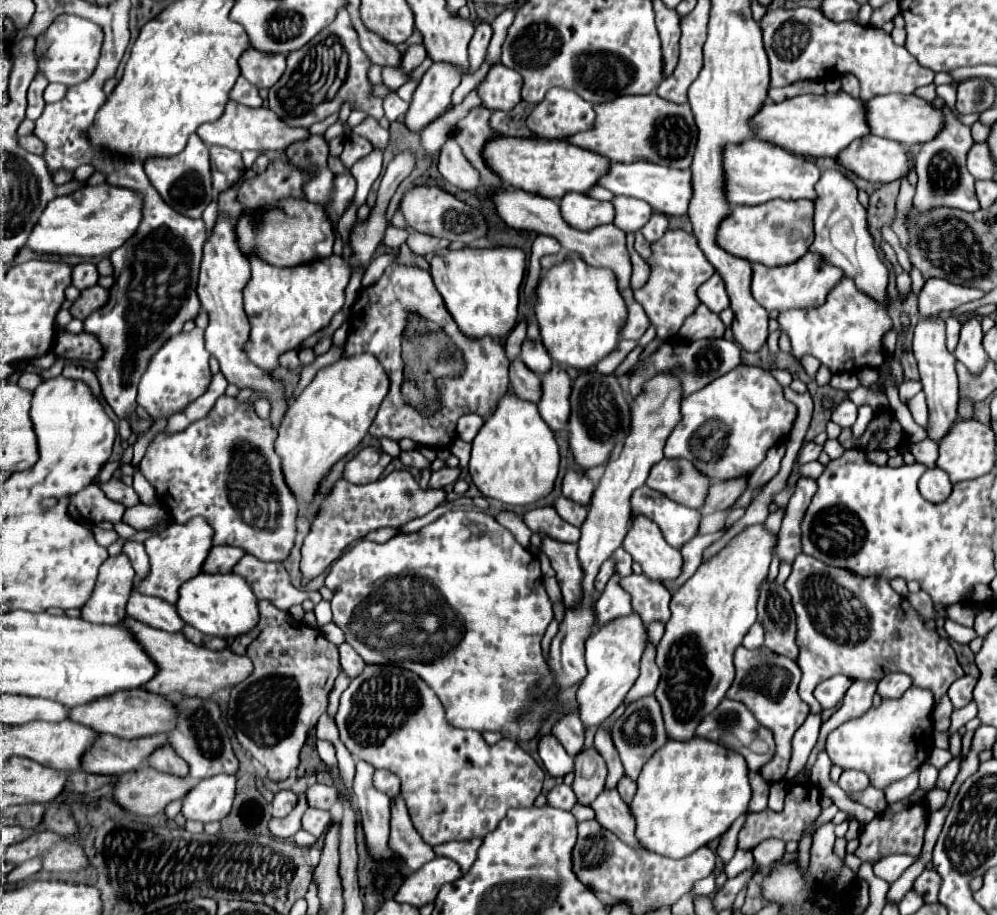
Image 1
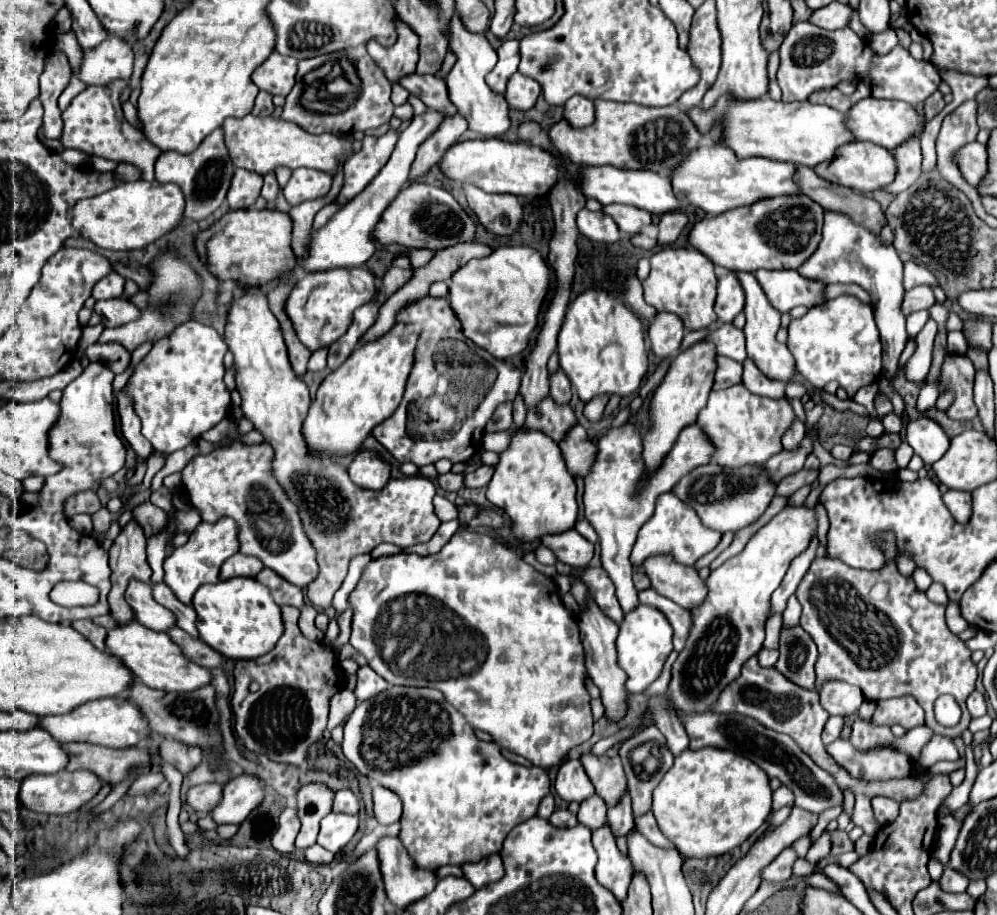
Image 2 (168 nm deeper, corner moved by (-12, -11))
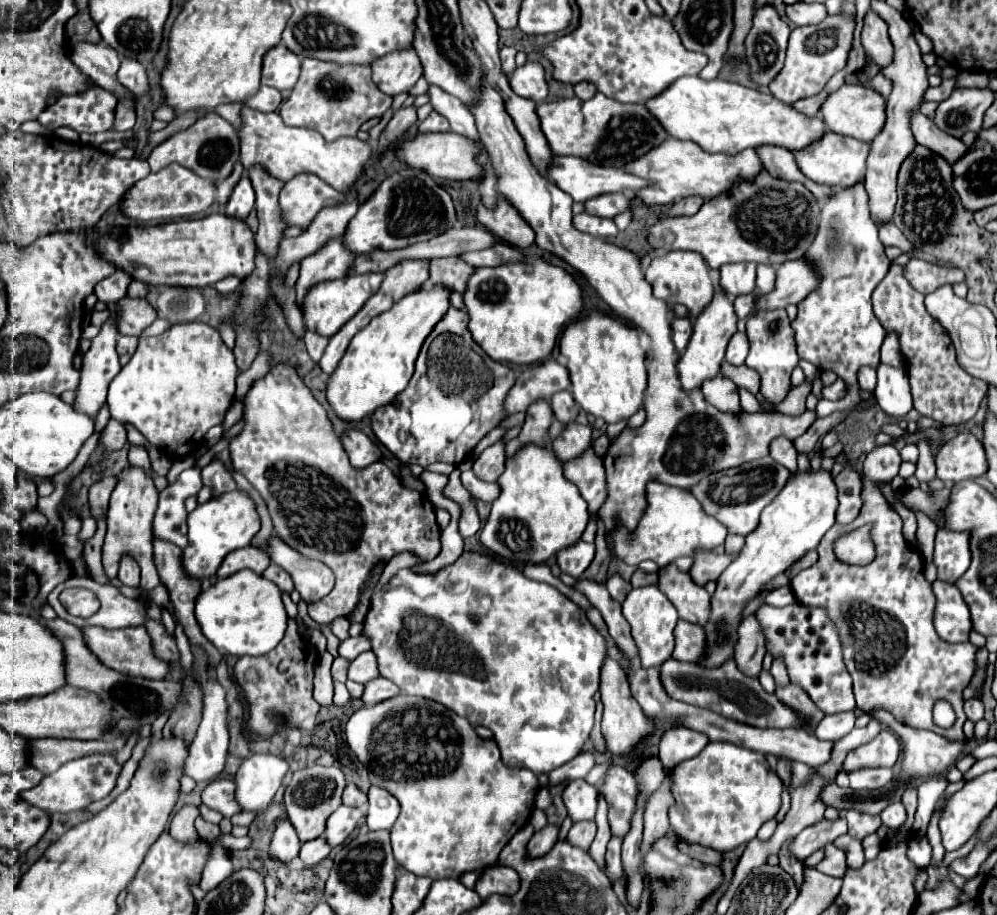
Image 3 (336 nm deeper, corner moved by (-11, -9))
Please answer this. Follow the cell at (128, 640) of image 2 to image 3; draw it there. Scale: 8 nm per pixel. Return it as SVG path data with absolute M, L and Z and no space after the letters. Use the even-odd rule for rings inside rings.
M91 626L83 630L85 630L85 642L89 642L89 648L93 648L93 654L97 654L97 658L101 658L101 662L105 662L105 666L113 670L121 670L123 674L133 674L149 680L163 680L171 670L169 662L153 654L149 634L143 626L131 626L125 630L105 630Z

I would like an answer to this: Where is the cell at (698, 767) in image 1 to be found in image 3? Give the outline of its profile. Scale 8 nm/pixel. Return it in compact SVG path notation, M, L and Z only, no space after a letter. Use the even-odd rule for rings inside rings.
M709 742L701 750L701 754L677 764L671 770L669 778L671 778L671 794L675 798L675 804L669 808L669 822L673 832L687 842L709 846L719 852L727 852L741 844L751 842L757 836L761 824L769 818L775 818L781 804L783 782L769 768L765 754L757 754L753 750L745 750L729 742Z

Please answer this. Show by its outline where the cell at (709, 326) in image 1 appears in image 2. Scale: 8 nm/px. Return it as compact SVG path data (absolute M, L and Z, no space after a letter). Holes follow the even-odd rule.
M722 324L718 330L710 332L706 340L716 344L716 350L720 356L744 362L746 360L746 342L744 332L738 330L734 324Z

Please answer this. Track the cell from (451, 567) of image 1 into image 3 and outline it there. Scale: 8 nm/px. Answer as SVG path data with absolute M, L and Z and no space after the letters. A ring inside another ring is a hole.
M463 552L451 566L445 566L435 574L427 574L427 572L419 574L419 572L413 572L411 568L401 568L391 580L397 584L387 586L385 590L381 590L377 596L371 598L371 606L365 614L363 630L361 630L361 634L371 640L371 650L377 656L381 676L397 684L403 694L423 696L423 698L441 702L443 706L449 706L449 710L467 718L471 726L489 728L501 750L501 758L507 766L529 768L535 774L543 774L563 766L565 762L569 762L583 750L583 744L587 742L593 728L593 714L595 714L593 694L599 690L599 670L607 656L605 640L587 620L585 610L581 610L575 602L563 596L557 588L531 580L521 570L507 566L503 562L497 562L495 558L485 556L481 552Z

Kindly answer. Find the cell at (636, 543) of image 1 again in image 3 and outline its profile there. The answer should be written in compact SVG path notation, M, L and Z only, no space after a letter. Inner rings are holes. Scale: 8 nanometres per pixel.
M677 566L659 568L659 590L677 608L679 618L703 626L709 618L709 594L703 586L695 584L687 572L677 570Z

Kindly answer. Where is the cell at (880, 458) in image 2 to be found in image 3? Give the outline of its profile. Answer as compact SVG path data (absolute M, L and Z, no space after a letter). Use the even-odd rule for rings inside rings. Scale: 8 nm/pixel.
M893 444L887 446L879 446L873 452L867 454L865 462L863 462L863 482L865 482L865 510L861 510L861 514L849 524L851 532L871 524L871 542L875 546L875 560L867 566L851 566L841 562L835 556L835 542L845 534L845 526L833 526L829 530L829 534L825 534L825 538L821 538L819 542L819 560L799 572L793 580L791 580L791 588L793 594L797 598L799 604L809 606L809 608L821 608L825 610L825 614L829 616L829 620L837 626L837 634L843 646L843 660L847 666L847 672L853 678L853 690L855 690L855 700L857 700L857 708L861 712L873 712L877 708L885 708L889 710L899 722L905 722L913 728L925 728L925 730L933 730L937 734L941 734L943 738L947 738L949 742L965 742L965 734L963 734L963 724L967 720L965 712L963 712L963 690L967 688L967 684L971 682L971 676L975 672L977 666L977 646L973 646L971 642L959 642L959 644L951 644L939 638L939 634L935 632L933 626L933 614L935 614L935 594L931 584L925 580L923 576L923 558L919 554L919 550L913 550L911 546L905 544L905 538L901 534L903 522L901 516L893 510L893 506L885 500L883 492L877 488L877 482L889 484L901 466L901 456L897 452L897 448ZM945 698L953 704L957 720L953 724L953 728L945 730L939 728L933 718L931 718L931 710L935 700Z

